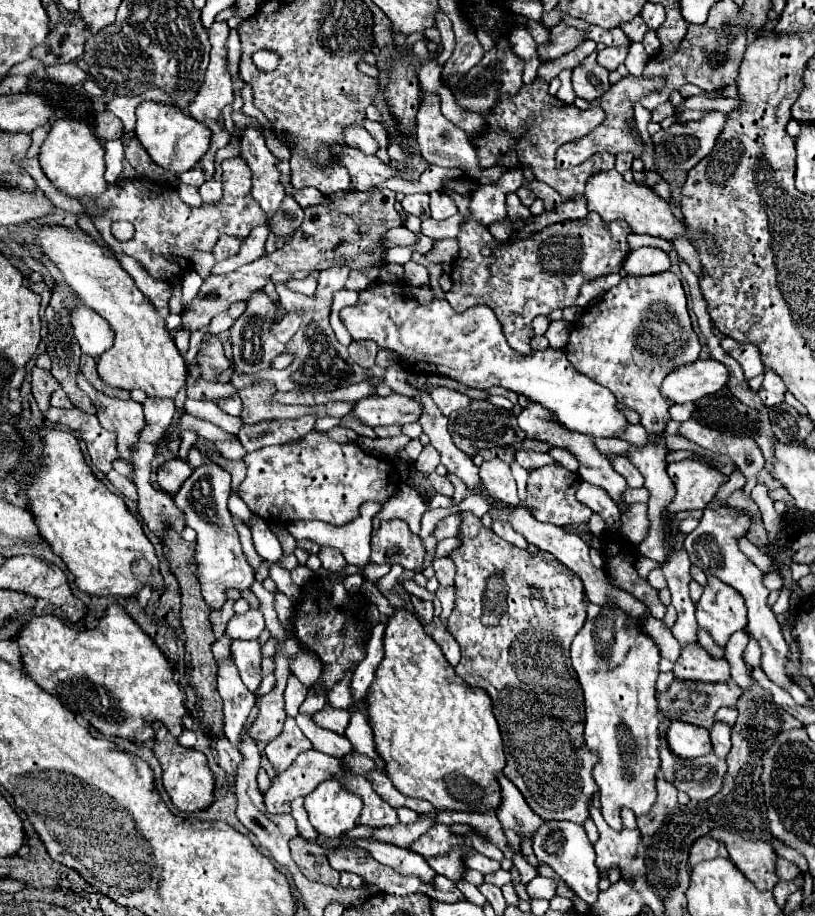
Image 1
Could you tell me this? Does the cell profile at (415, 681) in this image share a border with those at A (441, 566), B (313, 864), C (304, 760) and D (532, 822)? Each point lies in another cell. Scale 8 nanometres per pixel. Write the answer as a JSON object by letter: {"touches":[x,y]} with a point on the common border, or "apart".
{"A":"apart","B":"apart","C":"apart","D":{"touches":[500,789]}}

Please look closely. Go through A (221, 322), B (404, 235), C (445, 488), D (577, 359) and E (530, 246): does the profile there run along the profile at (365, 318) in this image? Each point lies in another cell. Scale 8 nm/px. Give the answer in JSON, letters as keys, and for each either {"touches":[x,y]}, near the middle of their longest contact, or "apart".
{"A":"apart","B":"apart","C":"apart","D":{"touches":[587,376]},"E":{"touches":[495,317]}}

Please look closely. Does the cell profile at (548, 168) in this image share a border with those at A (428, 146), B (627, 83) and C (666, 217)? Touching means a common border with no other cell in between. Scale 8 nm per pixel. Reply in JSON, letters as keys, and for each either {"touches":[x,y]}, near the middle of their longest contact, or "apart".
{"A":{"touches":[477,158]},"B":{"touches":[578,139]},"C":{"touches":[594,175]}}

